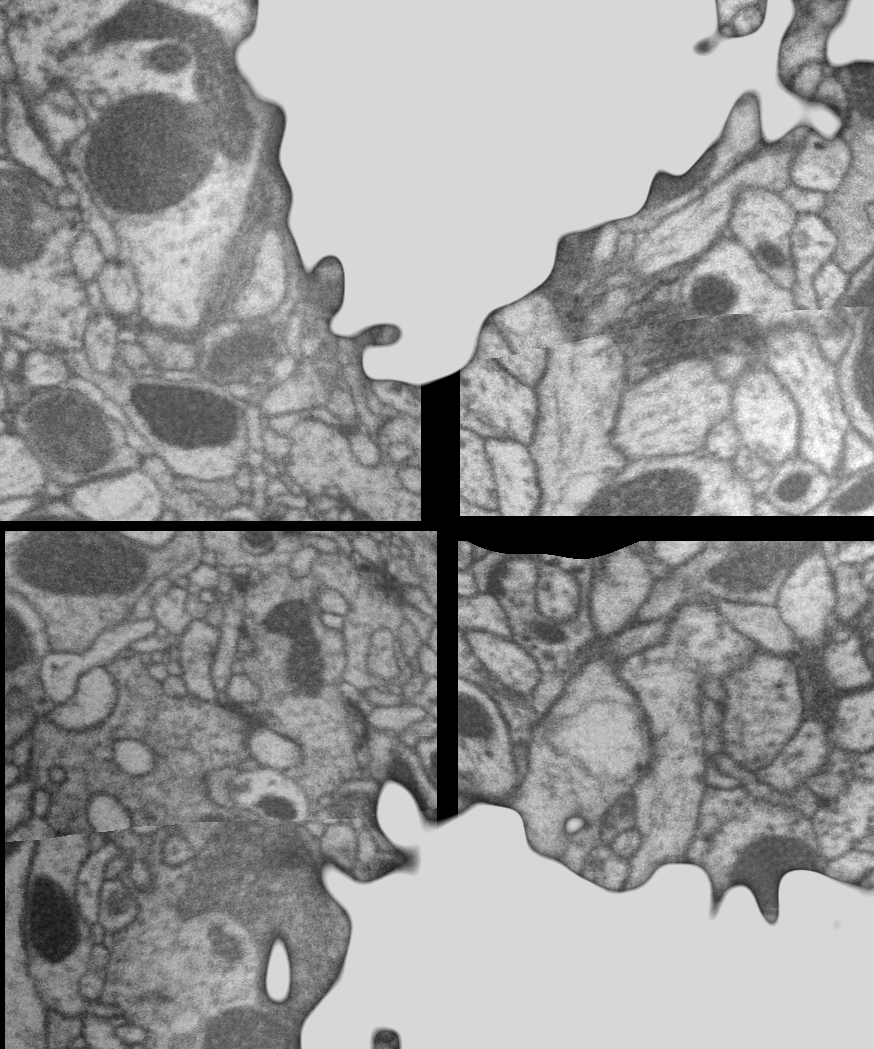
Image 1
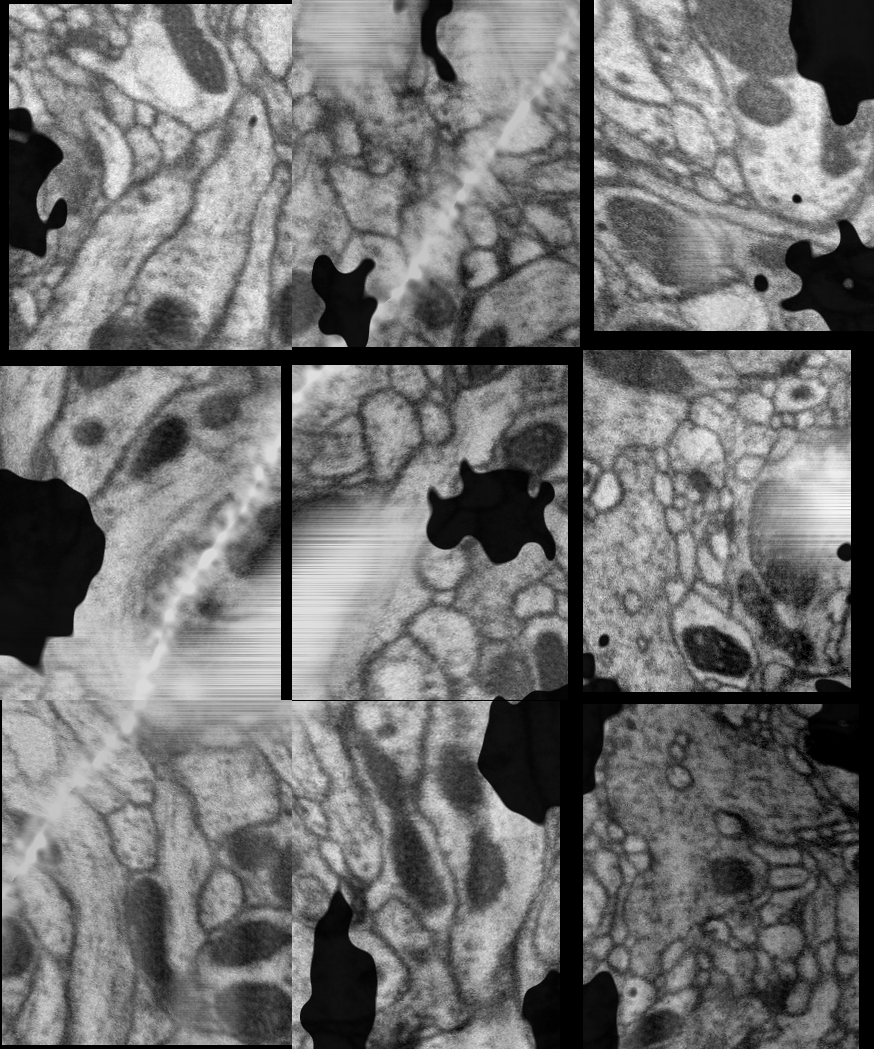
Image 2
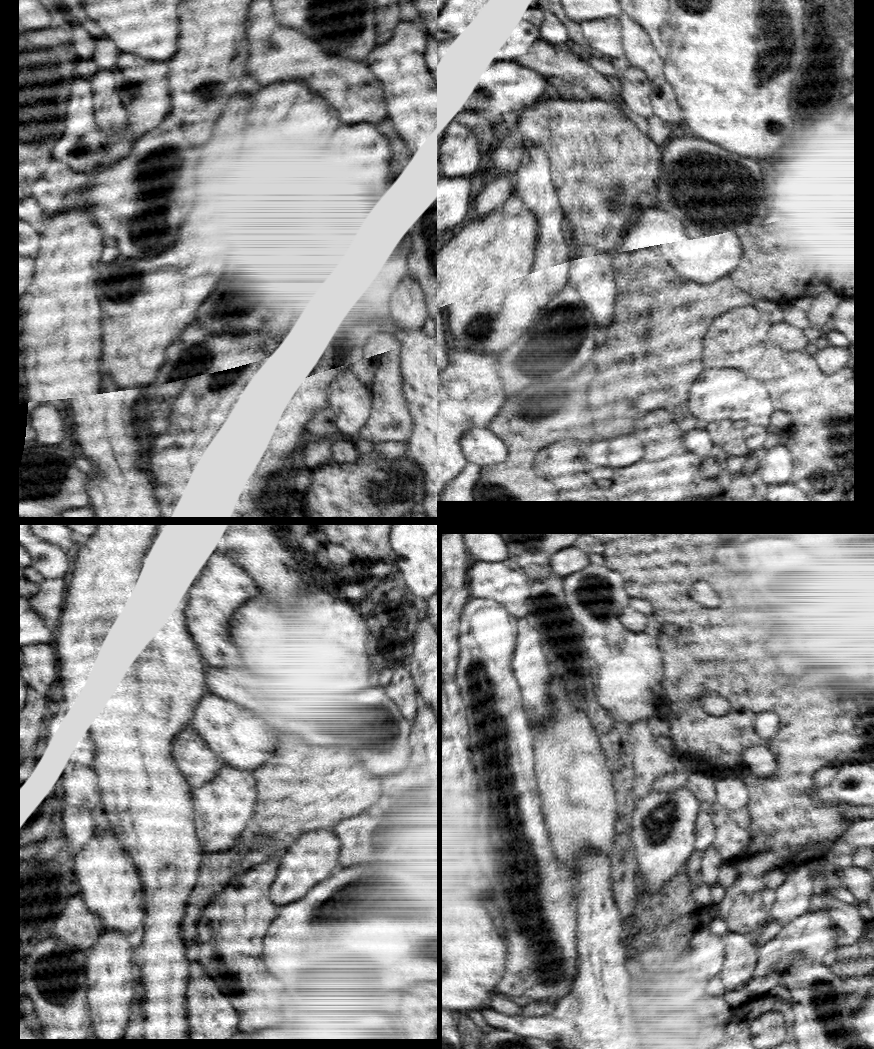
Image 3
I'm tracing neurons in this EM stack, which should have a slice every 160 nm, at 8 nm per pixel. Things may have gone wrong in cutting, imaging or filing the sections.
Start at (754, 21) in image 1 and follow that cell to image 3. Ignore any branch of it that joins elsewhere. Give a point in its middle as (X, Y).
(408, 304)

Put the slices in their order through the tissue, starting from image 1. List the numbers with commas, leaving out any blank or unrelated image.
1, 2, 3

